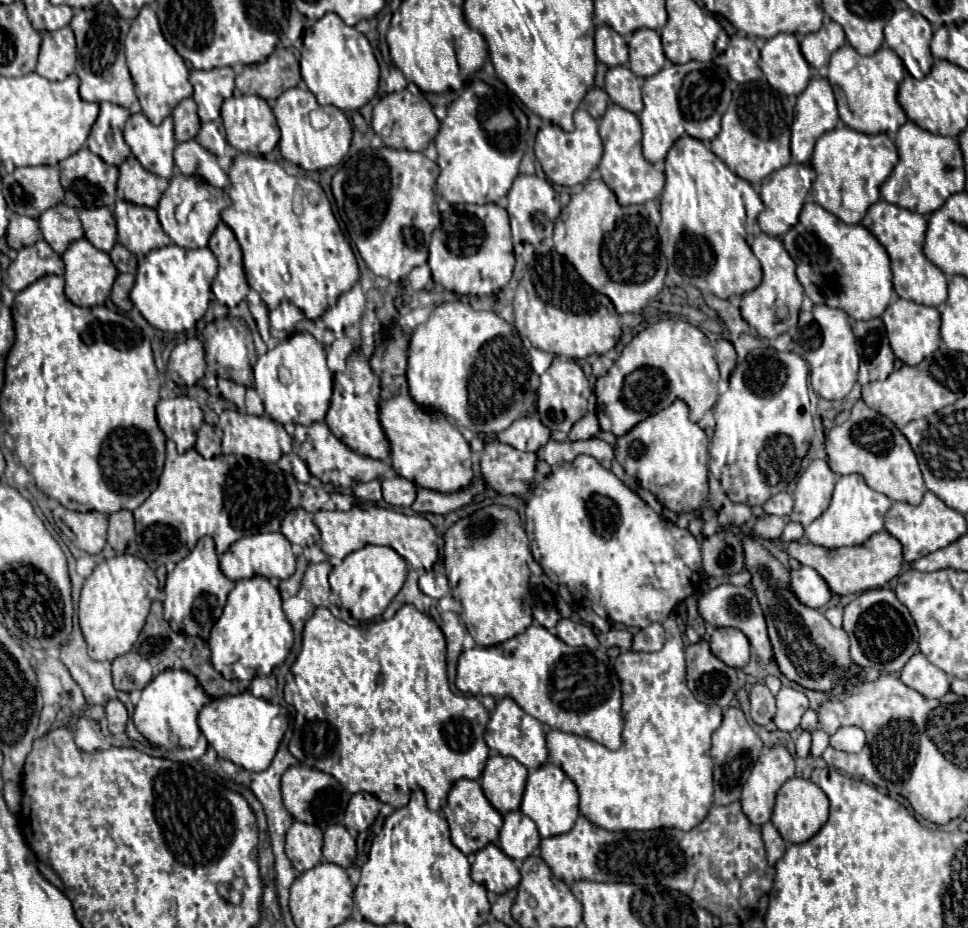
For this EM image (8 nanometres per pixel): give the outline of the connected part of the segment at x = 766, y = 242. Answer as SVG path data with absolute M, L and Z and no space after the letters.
M768 234L755 235L749 241L752 252L756 254L756 258L760 260L762 264L762 272L764 272L764 278L762 278L762 284L758 288L754 288L752 292L746 292L742 296L742 302L740 302L740 312L742 312L742 318L752 326L756 328L756 332L760 336L766 336L770 340L778 338L780 334L784 334L786 330L790 330L792 326L796 326L796 316L800 312L800 304L802 304L802 296L804 296L804 290L800 286L800 282L796 280L796 264L794 260L788 256L788 252L784 250L784 244L780 238L776 236L768 236Z

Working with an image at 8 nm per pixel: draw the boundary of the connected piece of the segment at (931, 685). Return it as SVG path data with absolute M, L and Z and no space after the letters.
M916 652L912 660L908 660L900 672L900 680L926 698L940 698L950 690L950 678L930 664L922 652Z

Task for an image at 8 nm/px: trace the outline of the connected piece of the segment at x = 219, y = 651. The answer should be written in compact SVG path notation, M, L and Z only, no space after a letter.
M264 576L238 580L228 594L222 616L212 626L208 644L211 662L226 680L251 680L280 666L294 644L294 634L282 612L278 588L274 588Z

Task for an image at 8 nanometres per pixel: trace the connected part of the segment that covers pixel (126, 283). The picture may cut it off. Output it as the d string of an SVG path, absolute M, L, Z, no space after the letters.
M118 274L114 286L112 286L112 292L110 292L110 300L124 312L130 312L132 310L132 302L128 298L130 290L134 286L134 276L132 274Z

